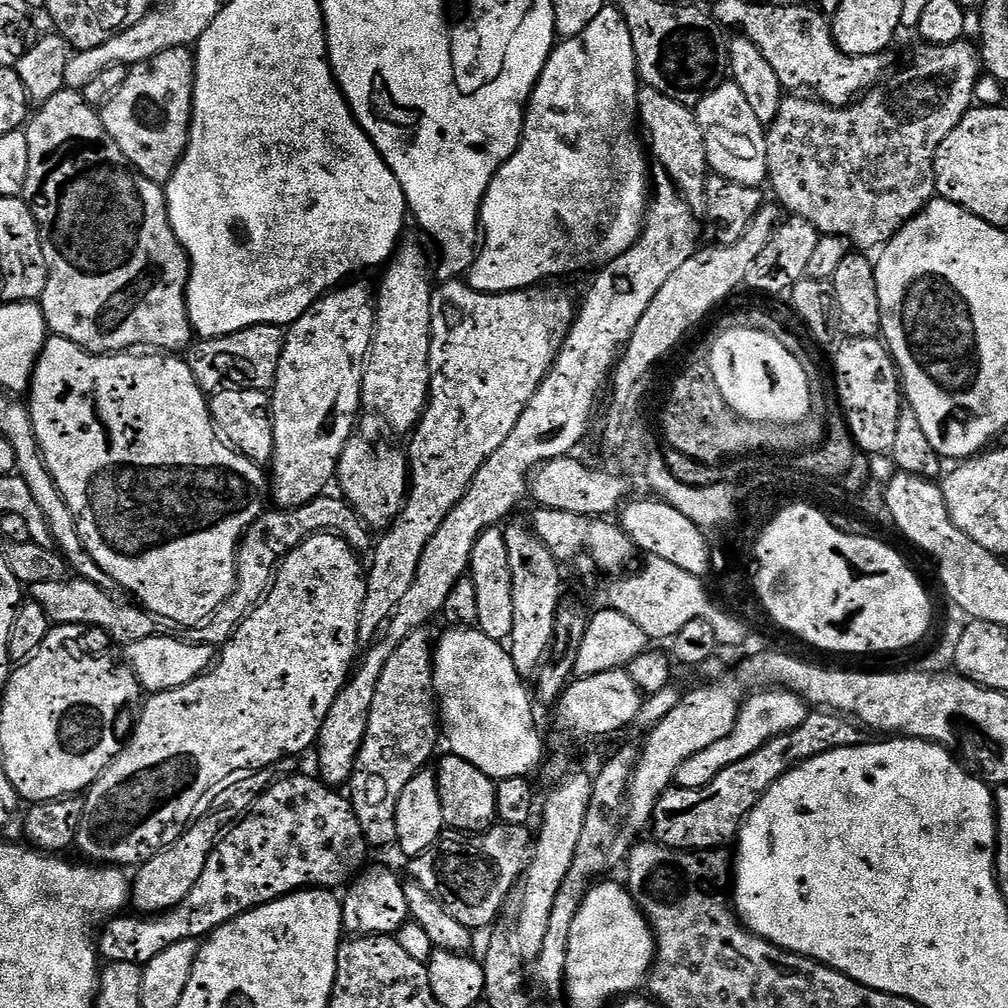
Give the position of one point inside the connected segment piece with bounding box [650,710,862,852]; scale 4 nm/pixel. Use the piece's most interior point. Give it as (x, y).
(704, 818)

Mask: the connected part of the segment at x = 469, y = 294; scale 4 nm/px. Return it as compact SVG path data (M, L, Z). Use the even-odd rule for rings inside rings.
M452 278L444 283L448 284L442 285L441 288L439 285L432 297L432 341L430 342L430 362L428 363L428 369L430 370L428 407L424 409L424 414L420 417L420 423L416 425L411 433L410 439L412 441L409 442L408 448L406 447L406 455L410 465L410 487L400 515L392 521L387 531L381 535L385 536L381 540L379 537L378 543L371 553L371 555L373 554L372 568L370 564L366 572L368 593L364 599L362 614L360 615L360 643L364 646L371 645L381 635L382 629L392 619L396 612L396 607L402 602L402 598L406 598L406 594L414 582L414 576L418 574L418 564L422 562L422 554L426 550L427 543L434 538L434 534L438 534L438 528L442 526L442 522L450 514L450 510L454 510L456 503L464 497L470 482L474 478L474 474L478 474L478 470L484 465L486 458L490 458L490 454L494 454L494 450L498 450L498 446L502 446L502 442L506 442L506 438L510 438L510 430L514 430L514 422L518 422L518 418L522 418L522 410L526 410L530 398L534 398L538 386L544 381L548 371L551 370L552 363L555 362L556 355L560 353L560 348L564 345L564 337L567 336L568 329L572 327L574 319L574 304L572 308L571 298L564 292L547 292L544 289L547 287L544 286L533 286L518 292L479 292L460 278Z

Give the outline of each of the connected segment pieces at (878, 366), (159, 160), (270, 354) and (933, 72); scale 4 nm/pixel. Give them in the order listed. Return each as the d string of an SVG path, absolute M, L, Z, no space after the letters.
M857 336L845 341L836 352L834 392L844 403L840 404L847 417L848 428L861 453L891 453L902 411L902 381L896 362L883 339Z
M188 48L166 50L141 64L129 67L126 82L103 105L100 120L104 128L114 138L118 150L126 154L129 164L137 168L143 176L161 186L167 185L174 174L176 164L184 157L188 145L188 131L192 128L192 99L196 81L196 57Z
M259 324L253 328L238 330L229 336L219 336L213 340L201 339L191 345L186 359L198 386L206 394L218 392L222 388L268 392L276 383L276 371L284 349L285 335L285 329L281 325Z
M967 39L957 40L955 44L937 44L935 46L921 47L921 52L912 60L912 65L901 74L896 80L893 88L884 88L885 86L877 86L861 95L859 99L848 105L847 108L832 108L829 104L825 104L819 98L808 98L812 100L803 100L803 95L792 94L789 98L781 99L780 109L774 118L774 122L767 129L768 134L768 174L770 177L770 185L776 191L776 196L781 200L779 203L783 205L791 215L801 216L803 220L808 220L818 231L825 236L843 236L845 240L853 245L861 244L864 248L876 248L893 240L894 237L902 230L902 226L907 220L917 216L931 200L936 196L936 175L934 174L934 158L938 146L942 146L942 142L946 138L946 134L950 134L950 130L954 130L954 126L958 126L969 108L973 107L973 92L975 84L982 75L980 69L980 56L976 53L976 48L972 44L968 44Z

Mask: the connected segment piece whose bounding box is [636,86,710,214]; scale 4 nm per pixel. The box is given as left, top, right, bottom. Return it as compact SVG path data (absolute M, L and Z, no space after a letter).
M647 86L640 89L636 111L643 131L644 128L648 131L647 143L650 145L651 155L653 157L656 155L661 164L666 167L663 169L666 169L667 175L671 176L682 189L693 212L703 213L710 183L709 145L706 143L704 129L696 121L695 111L682 102L674 102L674 98L662 94L662 90L654 90Z

